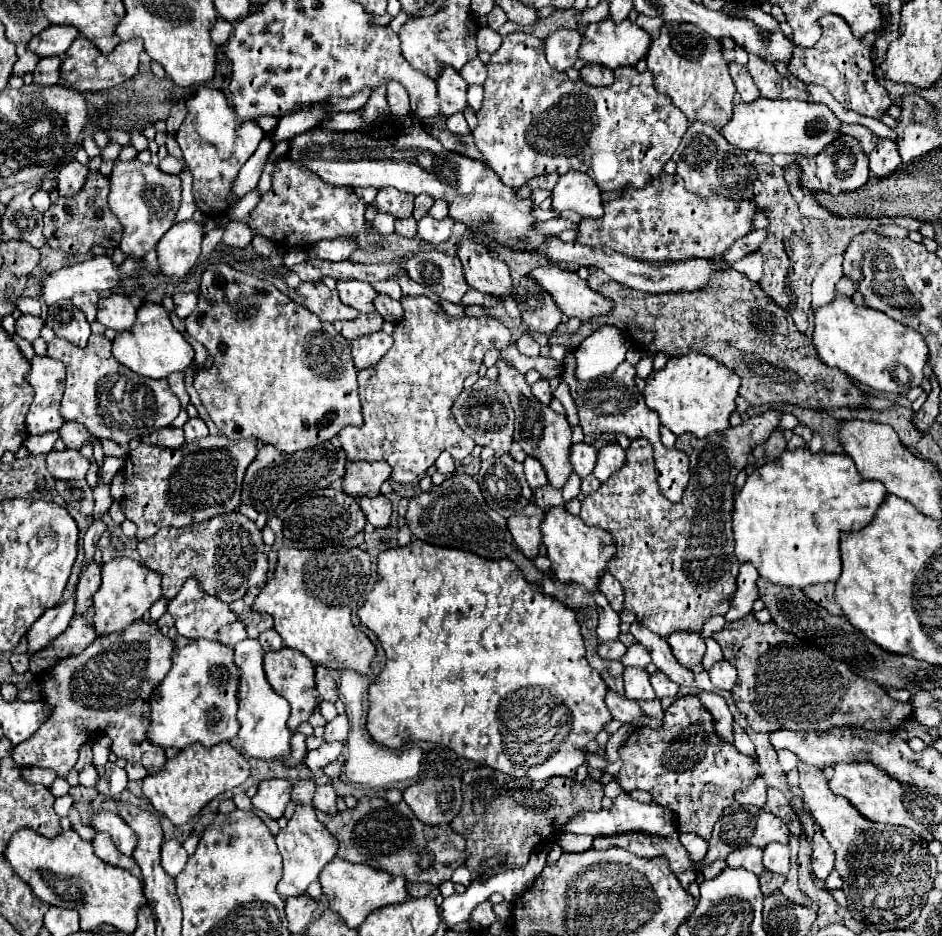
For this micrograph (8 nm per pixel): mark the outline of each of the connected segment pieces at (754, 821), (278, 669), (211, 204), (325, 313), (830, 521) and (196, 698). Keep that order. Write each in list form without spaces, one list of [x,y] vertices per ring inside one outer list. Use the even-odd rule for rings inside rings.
[[[734,802],[732,806],[728,806],[720,818],[720,822],[716,822],[712,838],[710,838],[710,848],[708,848],[708,856],[704,858],[704,862],[698,866],[698,870],[702,870],[706,864],[718,860],[718,858],[726,858],[726,854],[730,854],[734,848],[738,846],[758,846],[764,848],[770,842],[780,842],[780,844],[788,844],[790,838],[790,830],[788,826],[774,814],[768,814],[756,806],[742,806],[738,802]]]
[[[282,648],[278,652],[266,652],[264,654],[264,672],[266,678],[272,686],[272,690],[280,696],[284,696],[292,708],[290,718],[288,718],[288,728],[292,732],[296,732],[296,728],[302,722],[308,722],[310,716],[316,712],[318,708],[318,698],[316,698],[316,682],[314,682],[314,664],[304,658],[304,654],[296,654],[294,650]]]
[[[206,86],[196,90],[196,94],[188,100],[188,116],[176,132],[176,142],[180,144],[184,160],[194,176],[192,192],[200,212],[210,218],[220,218],[238,202],[238,198],[232,194],[232,184],[238,170],[258,148],[260,138],[264,138],[264,130],[256,122],[240,120],[224,92]]]
[[[300,282],[296,292],[302,296],[302,306],[316,314],[322,322],[344,322],[354,318],[354,310],[344,306],[336,290],[330,290],[324,282]]]
[[[808,448],[802,450],[786,450],[784,458],[780,458],[780,462],[766,462],[764,466],[760,466],[758,470],[754,470],[748,478],[746,484],[742,488],[740,494],[734,496],[734,552],[736,558],[740,562],[750,562],[756,566],[758,574],[770,582],[782,584],[782,586],[794,586],[794,588],[804,588],[804,586],[812,586],[812,584],[824,584],[824,582],[836,582],[840,578],[840,570],[842,570],[842,562],[840,562],[840,536],[844,532],[844,528],[858,528],[862,530],[864,526],[868,526],[868,522],[872,522],[878,506],[884,502],[886,498],[886,488],[880,482],[874,480],[864,480],[860,476],[860,472],[856,470],[852,458],[848,458],[848,454],[812,454]]]
[[[194,640],[172,654],[172,668],[158,688],[150,694],[150,726],[146,730],[148,742],[160,748],[186,748],[200,742],[202,746],[214,746],[218,742],[230,742],[240,724],[236,720],[238,710],[238,678],[240,672],[232,662],[232,650],[214,640]]]

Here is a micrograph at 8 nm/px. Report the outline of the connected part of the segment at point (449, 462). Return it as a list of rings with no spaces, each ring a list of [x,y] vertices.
[[[448,452],[440,454],[434,466],[436,466],[436,472],[440,472],[444,476],[452,476],[454,474],[454,460],[452,460],[452,456]]]

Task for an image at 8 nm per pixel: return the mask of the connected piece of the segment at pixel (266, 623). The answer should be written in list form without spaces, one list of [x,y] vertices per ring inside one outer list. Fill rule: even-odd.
[[[242,600],[232,602],[230,610],[234,614],[238,614],[238,620],[246,624],[246,632],[250,638],[258,638],[258,634],[266,632],[272,628],[272,618],[268,618],[268,614],[256,614],[254,610],[250,610]]]

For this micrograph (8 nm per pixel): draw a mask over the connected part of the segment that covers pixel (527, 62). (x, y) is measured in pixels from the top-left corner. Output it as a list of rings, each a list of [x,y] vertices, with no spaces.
[[[516,32],[516,34],[508,34],[504,40],[502,40],[502,46],[498,48],[498,52],[494,52],[488,60],[488,78],[484,82],[484,106],[482,106],[482,112],[478,114],[478,126],[474,130],[474,140],[476,140],[476,146],[478,150],[482,152],[486,164],[496,170],[496,174],[500,176],[500,180],[518,190],[520,186],[524,186],[530,178],[534,176],[542,176],[542,174],[552,174],[552,172],[558,172],[558,174],[564,174],[568,170],[582,170],[582,172],[588,172],[590,178],[598,184],[600,190],[624,190],[628,184],[634,184],[636,188],[642,188],[646,186],[650,180],[654,180],[664,164],[672,158],[672,154],[676,152],[676,146],[680,144],[686,128],[688,128],[688,120],[684,118],[684,114],[672,106],[670,98],[668,96],[662,96],[660,92],[656,92],[656,88],[652,86],[652,74],[644,72],[640,74],[636,68],[632,66],[626,66],[626,68],[618,68],[614,74],[616,74],[616,82],[608,88],[594,88],[594,86],[588,86],[586,82],[582,80],[570,80],[566,74],[560,74],[556,70],[550,68],[550,64],[546,62],[546,54],[544,54],[544,42],[532,34],[524,34],[524,32]]]

